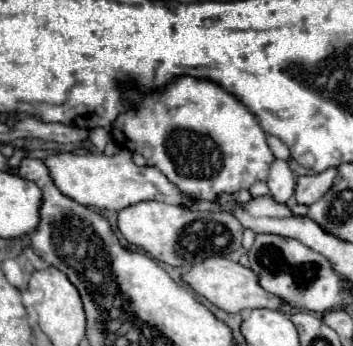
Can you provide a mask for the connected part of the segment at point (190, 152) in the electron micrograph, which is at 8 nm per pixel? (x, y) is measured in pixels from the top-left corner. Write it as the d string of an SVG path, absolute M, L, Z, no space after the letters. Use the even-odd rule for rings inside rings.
M178 77L158 93L146 97L130 93L130 101L134 107L112 125L114 143L130 153L140 153L146 165L160 169L192 199L212 201L224 193L236 195L240 189L250 189L256 181L266 181L270 165L276 161L258 119L212 81Z

